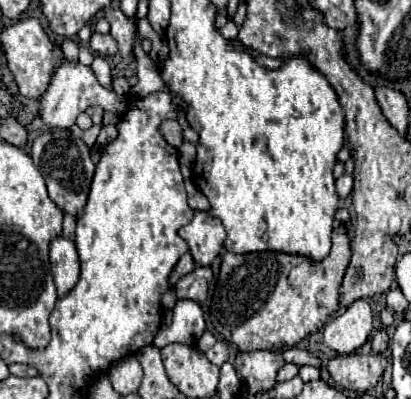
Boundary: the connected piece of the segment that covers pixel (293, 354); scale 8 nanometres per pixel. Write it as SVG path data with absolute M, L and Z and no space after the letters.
M288 347L283 351L282 356L286 363L296 363L297 365L313 365L315 367L320 367L320 360L312 353L301 350L297 347Z

